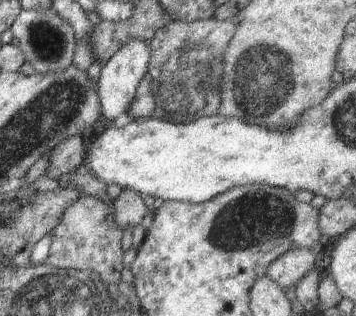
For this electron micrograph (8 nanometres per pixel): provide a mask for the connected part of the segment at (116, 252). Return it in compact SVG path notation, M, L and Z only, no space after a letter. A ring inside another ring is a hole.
M81 195L78 201L69 205L53 231L54 238L46 260L48 266L78 271L92 269L100 275L106 288L110 283L120 283L124 255L120 240L123 232L115 222L112 206L96 196Z

